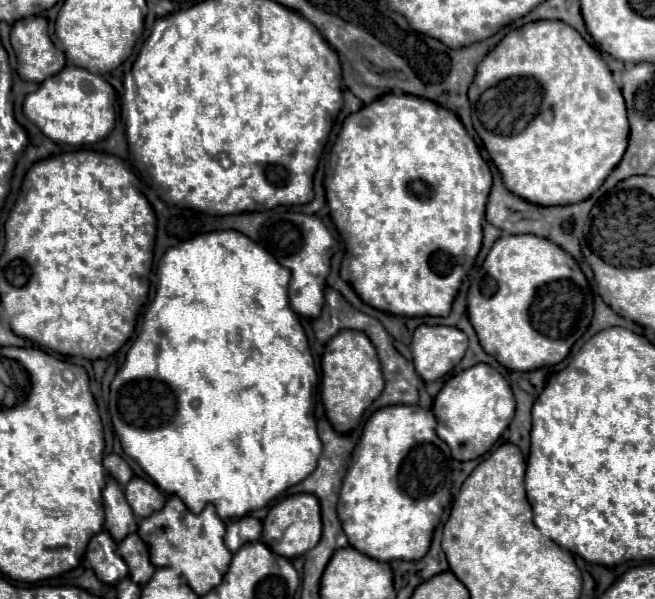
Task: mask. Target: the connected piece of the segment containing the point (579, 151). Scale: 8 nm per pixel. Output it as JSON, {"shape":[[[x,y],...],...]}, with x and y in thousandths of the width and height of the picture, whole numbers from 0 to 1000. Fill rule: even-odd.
{"shape":[[[821,33],[821,37],[809,37],[809,40],[800,40],[791,50],[776,53],[769,60],[769,67],[754,83],[748,83],[739,93],[739,100],[730,107],[730,120],[727,120],[721,144],[727,144],[727,150],[721,147],[715,167],[721,174],[724,217],[730,220],[742,250],[748,254],[751,270],[763,284],[773,314],[779,321],[785,321],[788,327],[797,327],[800,334],[812,337],[812,341],[821,341],[821,344],[867,344],[867,341],[879,341],[879,337],[895,334],[901,324],[907,324],[919,311],[925,294],[934,287],[934,280],[950,267],[950,260],[956,254],[959,197],[956,197],[956,174],[953,174],[950,154],[940,144],[934,120],[922,107],[916,87],[910,80],[904,80],[873,43],[867,43],[855,33]]]}

